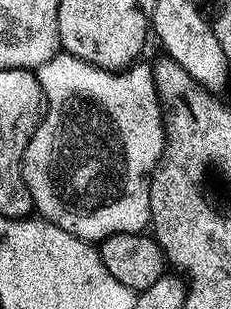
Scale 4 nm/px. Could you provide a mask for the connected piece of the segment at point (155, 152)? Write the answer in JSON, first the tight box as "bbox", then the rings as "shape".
{"bbox":[22,51,164,243],"shape":[[[59,51],[52,59],[48,59],[48,63],[39,65],[36,70],[38,81],[42,84],[44,116],[22,157],[22,174],[26,176],[26,182],[32,191],[35,210],[47,221],[68,231],[72,236],[80,238],[81,241],[101,243],[104,238],[117,233],[143,232],[150,225],[150,179],[162,155],[164,130],[162,128],[162,107],[158,103],[158,92],[154,90],[154,71],[149,64],[142,64],[135,63],[129,69],[110,73],[106,69],[98,69],[94,65],[84,63],[70,53]]]}

